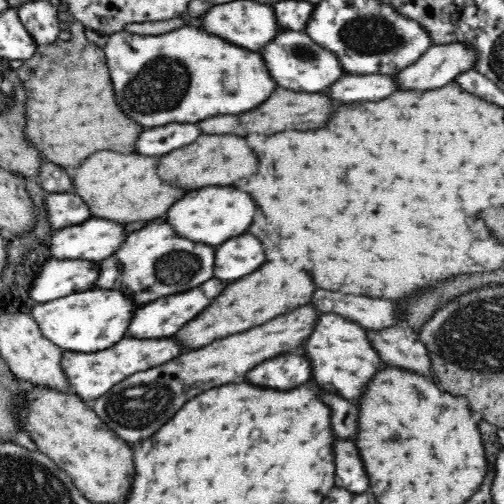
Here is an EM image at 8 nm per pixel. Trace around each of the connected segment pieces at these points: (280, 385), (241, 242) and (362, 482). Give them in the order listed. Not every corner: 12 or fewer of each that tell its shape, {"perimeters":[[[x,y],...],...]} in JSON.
{"perimeters":[[[282,354],[246,378],[264,388],[290,390],[312,376],[308,358]],[[244,234],[216,250],[214,276],[234,282],[258,270],[266,256]],[[336,440],[336,486],[354,494],[370,482],[354,442]]]}

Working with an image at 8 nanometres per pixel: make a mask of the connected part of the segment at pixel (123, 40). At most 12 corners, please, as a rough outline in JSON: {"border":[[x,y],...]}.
{"border":[[190,24],[116,32],[118,106],[146,128],[260,106],[258,52]]}

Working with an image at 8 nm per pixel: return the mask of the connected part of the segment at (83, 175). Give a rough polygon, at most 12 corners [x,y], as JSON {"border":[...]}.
{"border":[[100,150],[74,176],[92,216],[152,220],[186,192],[160,158]]}

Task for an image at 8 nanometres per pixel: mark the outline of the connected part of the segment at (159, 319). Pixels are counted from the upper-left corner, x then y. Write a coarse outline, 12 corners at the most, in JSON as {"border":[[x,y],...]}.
{"border":[[208,282],[136,312],[134,338],[168,338],[226,288]]}

